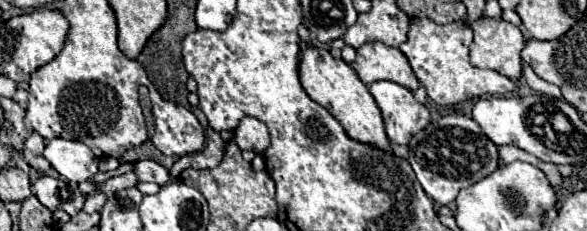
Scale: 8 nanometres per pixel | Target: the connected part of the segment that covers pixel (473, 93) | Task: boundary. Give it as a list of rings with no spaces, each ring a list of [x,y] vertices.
[[[414,18],[410,22],[408,40],[400,44],[400,52],[408,58],[416,78],[426,86],[428,96],[440,106],[452,106],[470,98],[480,98],[484,94],[510,94],[516,84],[498,74],[496,70],[476,68],[468,60],[468,48],[472,42],[472,30],[462,22],[436,24],[430,18]]]

